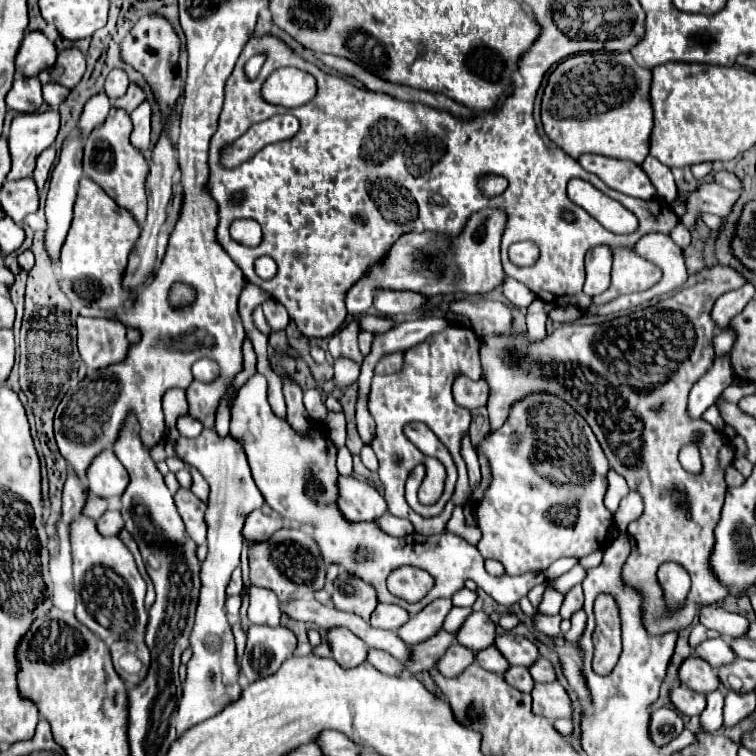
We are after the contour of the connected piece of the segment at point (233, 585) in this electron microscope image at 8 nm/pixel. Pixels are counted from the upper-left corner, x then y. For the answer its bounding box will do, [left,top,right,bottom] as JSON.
[226,567,242,595]

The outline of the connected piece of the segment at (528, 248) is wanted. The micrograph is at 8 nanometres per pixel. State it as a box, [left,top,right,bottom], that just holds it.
[508,241,539,267]

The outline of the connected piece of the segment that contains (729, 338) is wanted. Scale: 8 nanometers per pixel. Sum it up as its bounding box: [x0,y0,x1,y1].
[714,327,736,357]

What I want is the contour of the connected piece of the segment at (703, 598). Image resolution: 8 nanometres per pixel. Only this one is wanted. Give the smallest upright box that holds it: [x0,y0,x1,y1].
[480,265,746,635]

